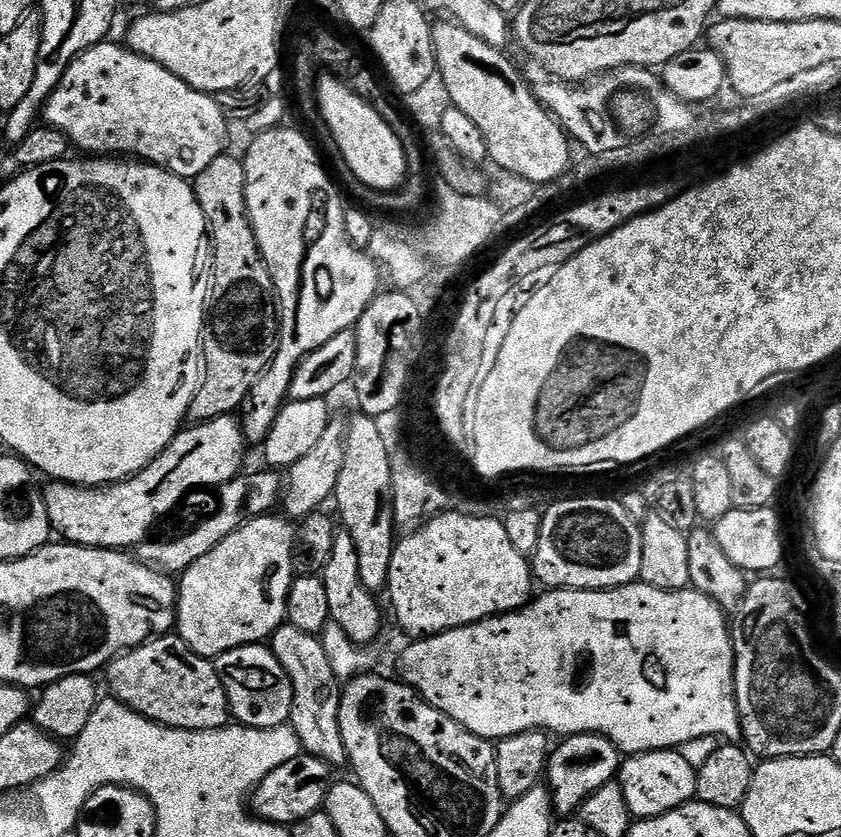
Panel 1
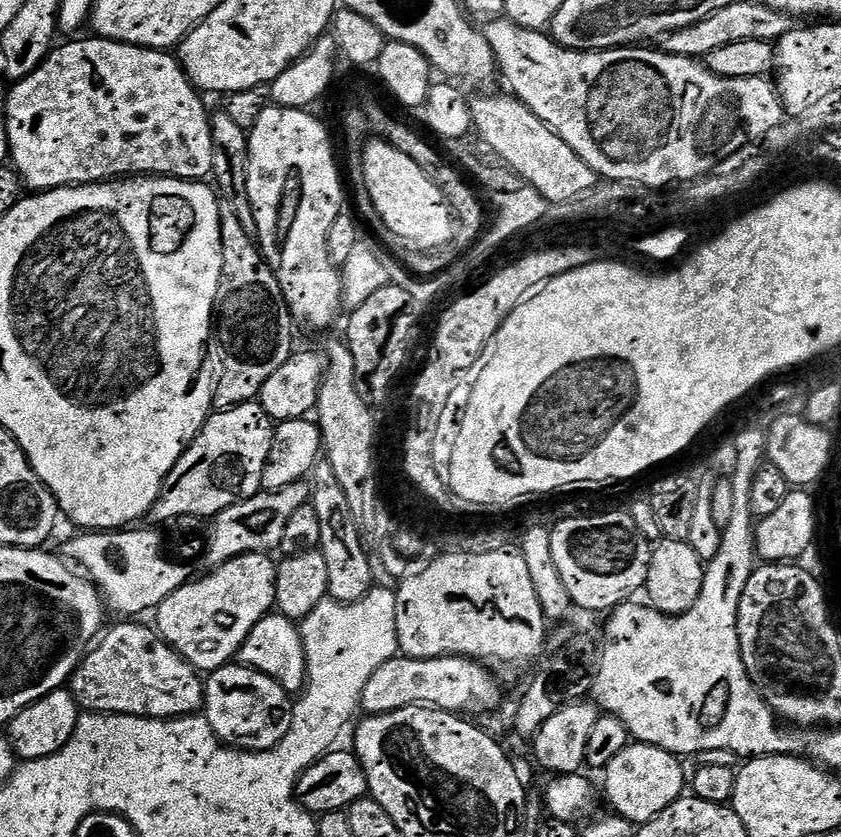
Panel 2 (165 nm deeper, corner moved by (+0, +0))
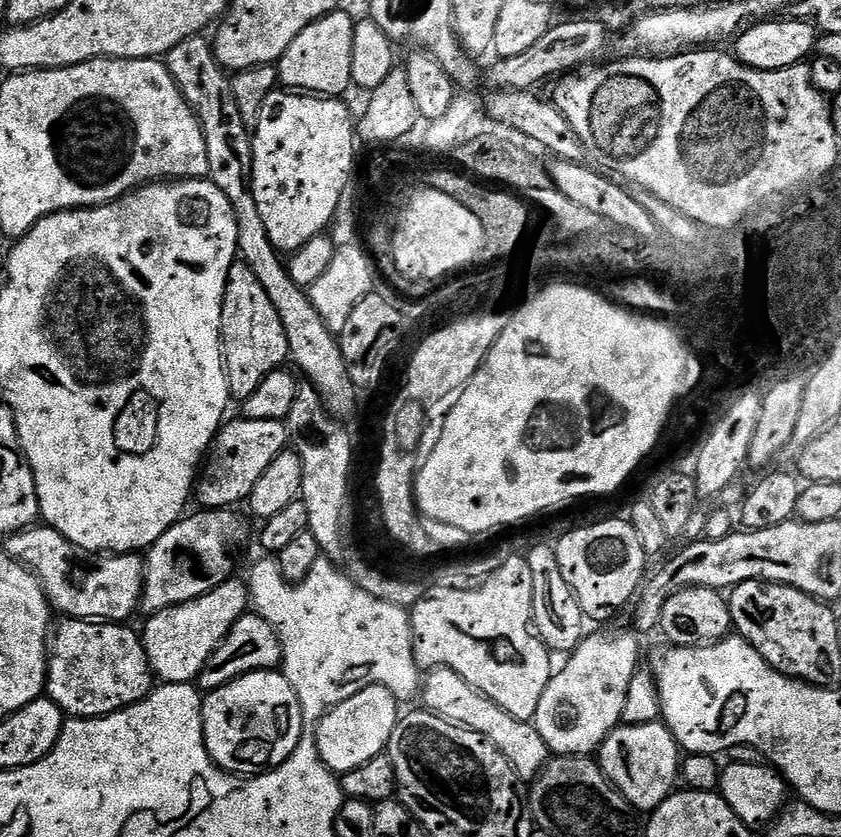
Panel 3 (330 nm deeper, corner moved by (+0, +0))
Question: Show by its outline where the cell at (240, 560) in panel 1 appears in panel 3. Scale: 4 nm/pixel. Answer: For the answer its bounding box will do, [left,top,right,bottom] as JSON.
[142,579,249,684]

